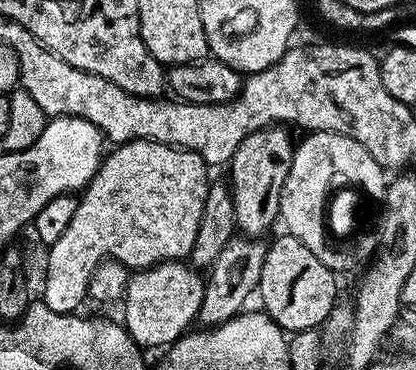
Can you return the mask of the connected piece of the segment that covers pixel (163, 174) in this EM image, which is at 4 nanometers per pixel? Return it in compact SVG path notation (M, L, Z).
M131 140L129 144L115 145L101 159L100 169L83 189L76 201L74 218L62 238L48 249L49 266L46 267L46 288L42 302L58 314L72 314L88 295L90 274L101 260L116 260L130 270L153 268L165 260L183 261L191 257L194 238L198 238L198 222L210 183L209 165L196 152L159 144L153 140Z

